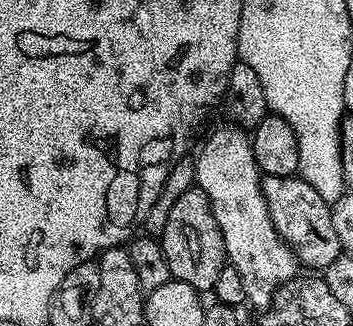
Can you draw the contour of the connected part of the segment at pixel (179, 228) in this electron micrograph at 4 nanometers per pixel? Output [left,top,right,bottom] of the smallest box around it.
[158,184,226,292]

